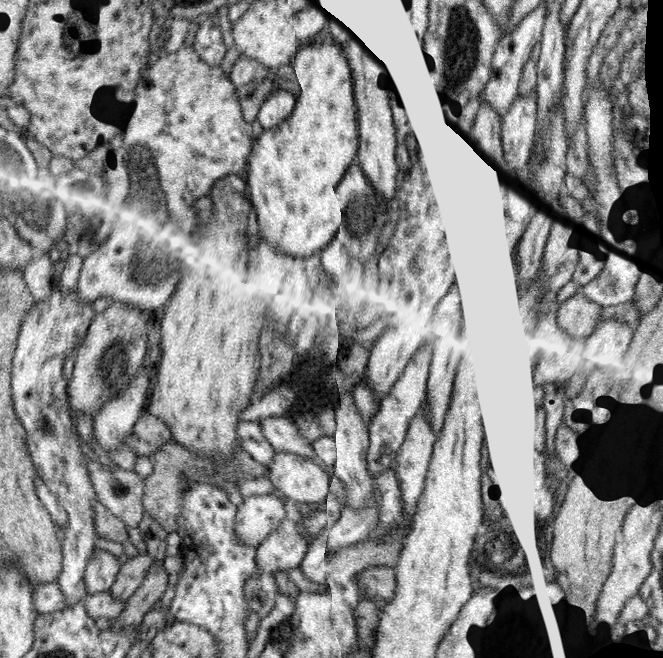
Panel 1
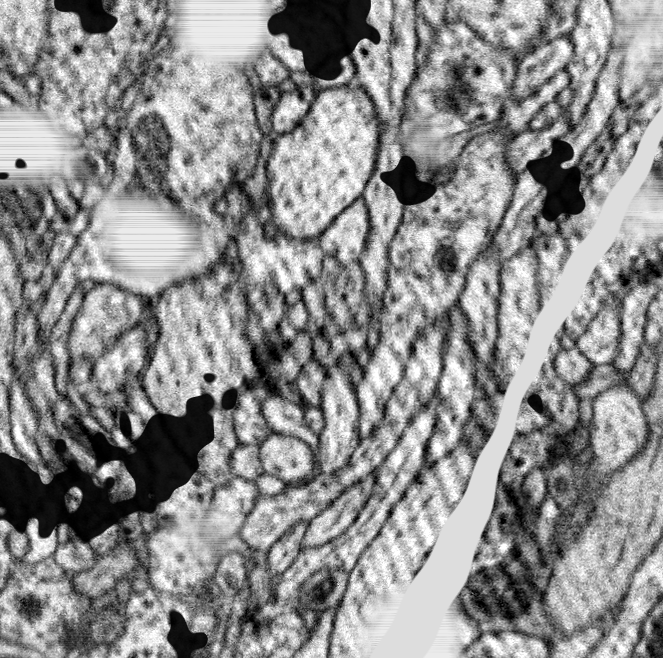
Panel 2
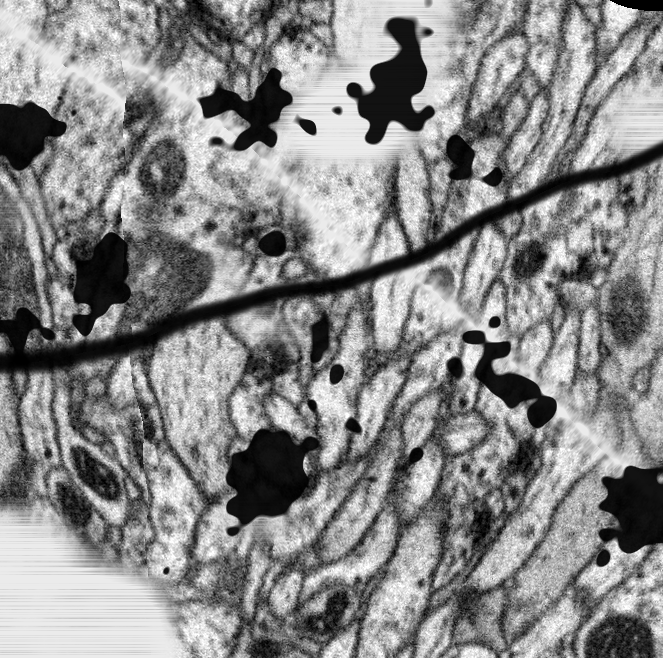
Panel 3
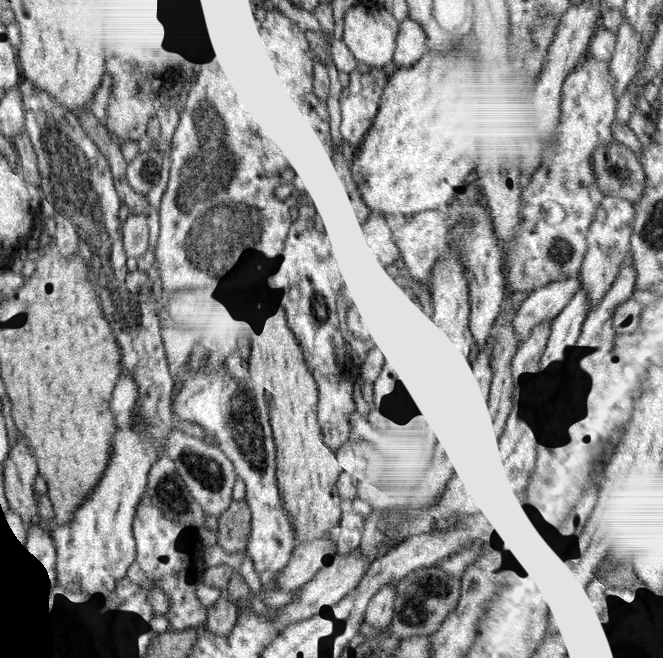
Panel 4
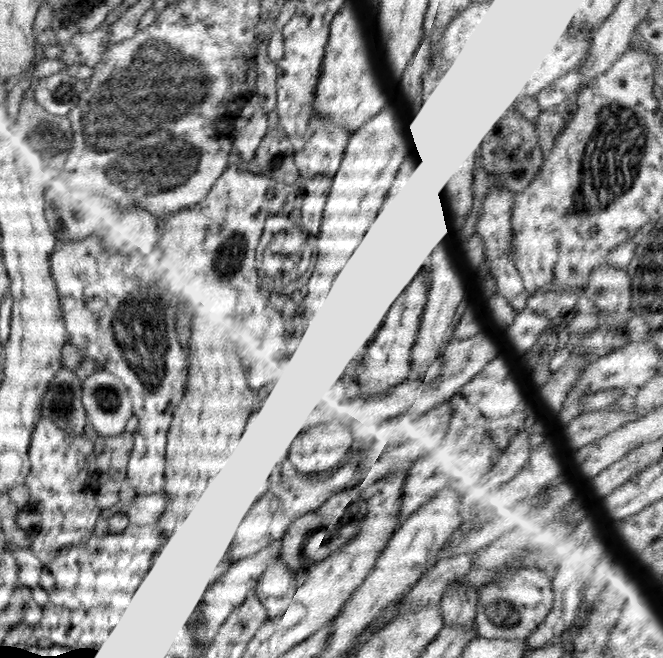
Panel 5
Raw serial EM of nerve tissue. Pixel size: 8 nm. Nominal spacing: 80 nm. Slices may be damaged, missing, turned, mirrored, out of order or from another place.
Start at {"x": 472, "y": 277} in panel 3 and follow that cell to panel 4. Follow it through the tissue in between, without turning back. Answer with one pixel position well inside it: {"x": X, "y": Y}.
{"x": 610, "y": 238}

